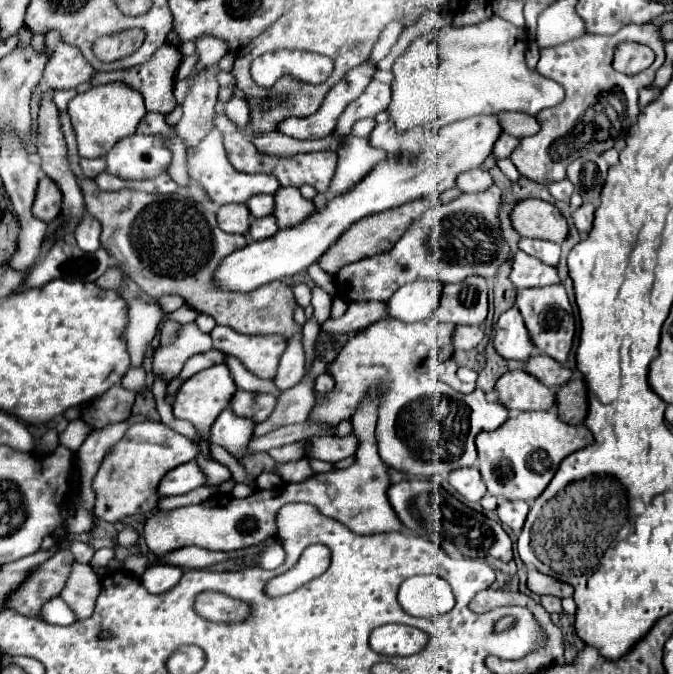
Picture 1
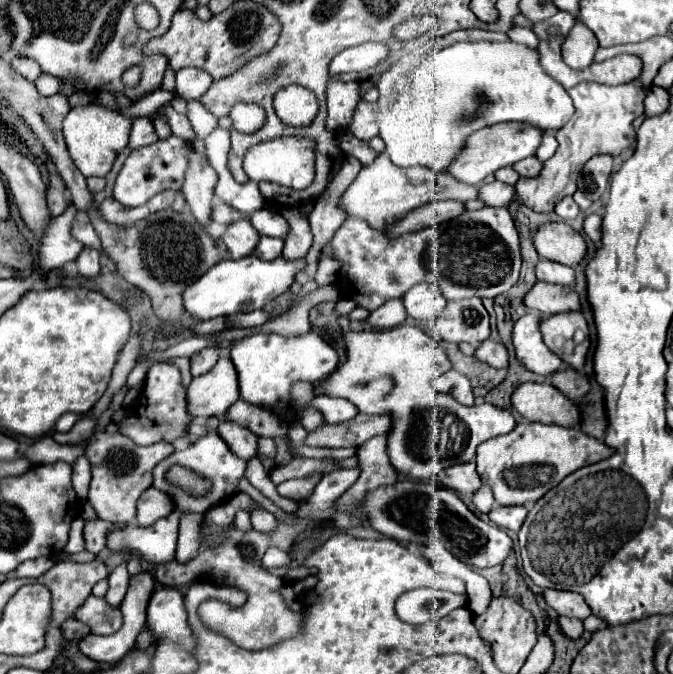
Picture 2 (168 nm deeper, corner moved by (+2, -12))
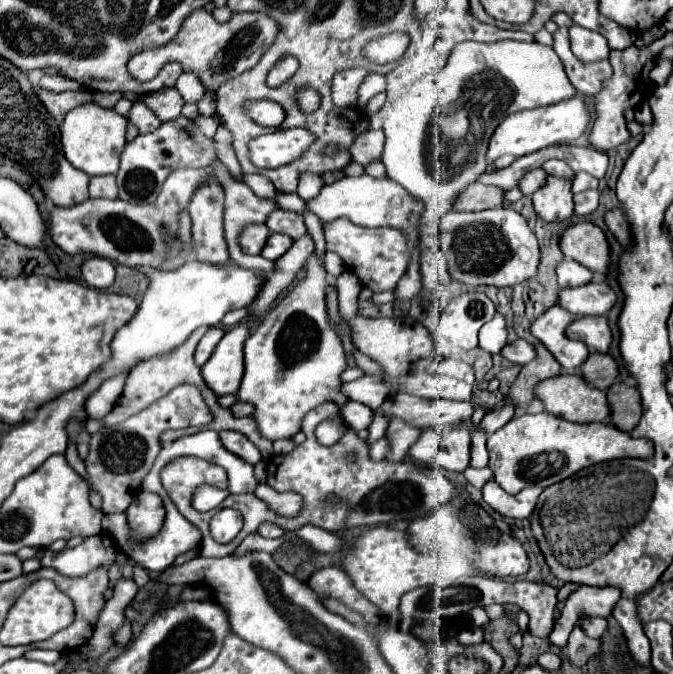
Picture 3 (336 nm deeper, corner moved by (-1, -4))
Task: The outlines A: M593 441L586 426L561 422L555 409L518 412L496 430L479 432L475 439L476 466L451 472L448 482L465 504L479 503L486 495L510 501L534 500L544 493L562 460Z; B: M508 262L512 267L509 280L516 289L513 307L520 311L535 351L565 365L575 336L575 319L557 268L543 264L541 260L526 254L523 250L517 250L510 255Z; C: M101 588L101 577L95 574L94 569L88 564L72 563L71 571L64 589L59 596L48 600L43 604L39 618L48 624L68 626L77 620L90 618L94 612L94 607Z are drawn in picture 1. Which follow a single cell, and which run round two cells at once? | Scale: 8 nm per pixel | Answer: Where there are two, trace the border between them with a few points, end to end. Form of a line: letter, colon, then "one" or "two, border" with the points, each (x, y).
A: two, border (476, 465), (482, 480), (487, 494)
B: two, border (560, 283), (550, 283), (547, 286), (521, 287), (516, 290)
C: two, border (60, 595), (68, 607), (77, 619)

